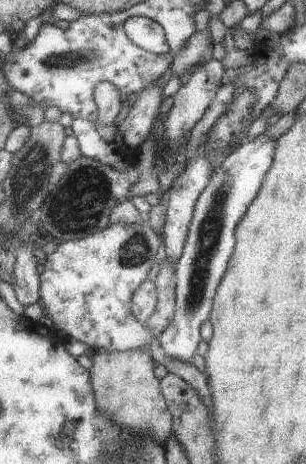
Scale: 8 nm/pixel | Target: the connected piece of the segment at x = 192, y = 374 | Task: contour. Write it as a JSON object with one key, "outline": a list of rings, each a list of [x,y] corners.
{"outline":[[[144,218],[139,225],[109,225],[107,229],[101,229],[85,239],[61,242],[56,252],[47,256],[44,270],[40,274],[41,301],[47,313],[46,316],[50,317],[54,329],[63,337],[73,337],[91,345],[94,349],[105,349],[105,351],[143,349],[151,353],[157,364],[160,363],[168,372],[177,374],[194,386],[212,414],[212,395],[203,374],[194,364],[187,365],[179,359],[167,357],[167,353],[159,343],[159,338],[155,337],[132,312],[135,292],[141,287],[143,281],[147,281],[149,273],[156,271],[155,257],[163,242],[164,235],[151,227],[151,221],[148,218]]]}

